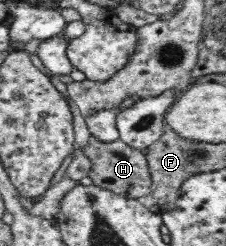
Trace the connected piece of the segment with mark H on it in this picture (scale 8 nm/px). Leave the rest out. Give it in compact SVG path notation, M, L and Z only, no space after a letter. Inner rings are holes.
M91 136L89 144L84 148L84 153L92 164L88 176L97 186L131 199L139 200L149 195L151 175L149 175L144 152L129 147L120 138L110 143L103 143Z

